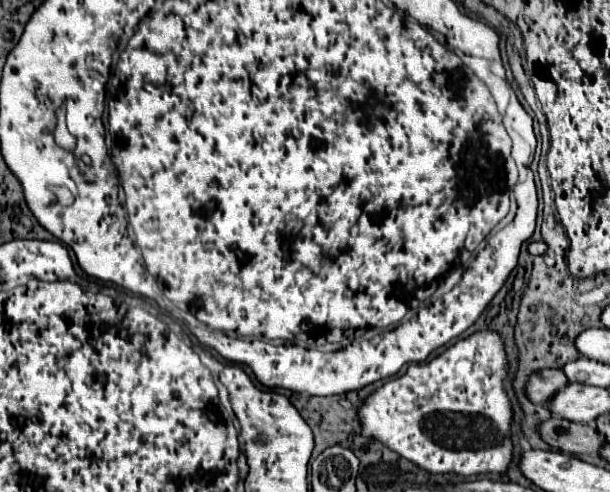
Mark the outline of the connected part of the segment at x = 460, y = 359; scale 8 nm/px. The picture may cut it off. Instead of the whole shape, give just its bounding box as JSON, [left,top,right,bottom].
[360,330,512,474]

